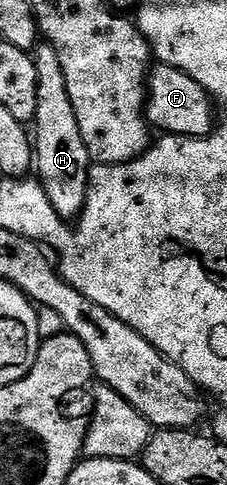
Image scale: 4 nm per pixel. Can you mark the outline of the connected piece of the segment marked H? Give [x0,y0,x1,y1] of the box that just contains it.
[32,44,90,219]

